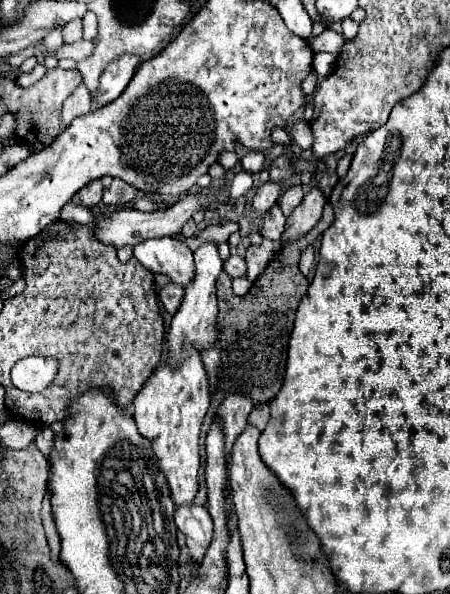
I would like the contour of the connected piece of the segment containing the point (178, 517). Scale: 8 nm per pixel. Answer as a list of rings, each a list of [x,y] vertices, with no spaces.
[[[196,504],[178,506],[174,512],[174,520],[178,530],[186,536],[186,544],[192,560],[200,562],[212,540],[212,518],[208,510]]]

